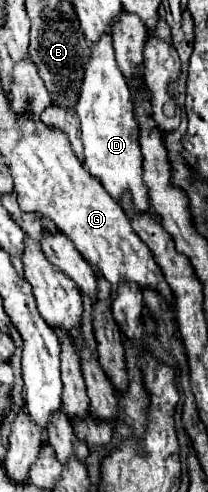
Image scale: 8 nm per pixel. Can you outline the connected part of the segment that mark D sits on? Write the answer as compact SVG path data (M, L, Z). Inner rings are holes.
M104 33L96 43L90 43L90 57L84 63L84 83L80 87L76 113L82 123L86 169L100 179L102 187L114 199L120 199L124 191L130 191L136 209L150 211L152 207L150 207L148 191L142 181L142 153L138 143L138 123L134 119L134 107L132 107L128 83L120 73L120 67L114 57L110 33Z

